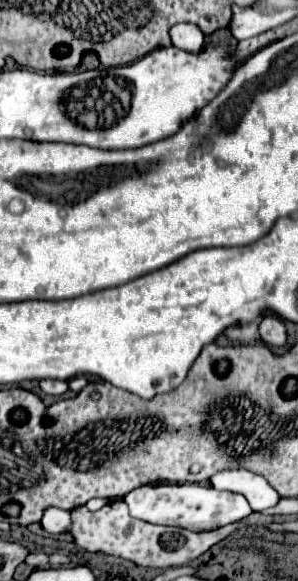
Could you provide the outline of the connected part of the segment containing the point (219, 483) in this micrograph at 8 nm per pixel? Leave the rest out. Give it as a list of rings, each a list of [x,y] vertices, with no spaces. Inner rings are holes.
[[[230,469],[220,471],[210,479],[214,489],[240,493],[250,501],[252,511],[264,511],[278,503],[280,495],[268,485],[268,481],[262,475],[256,475],[246,469]]]

